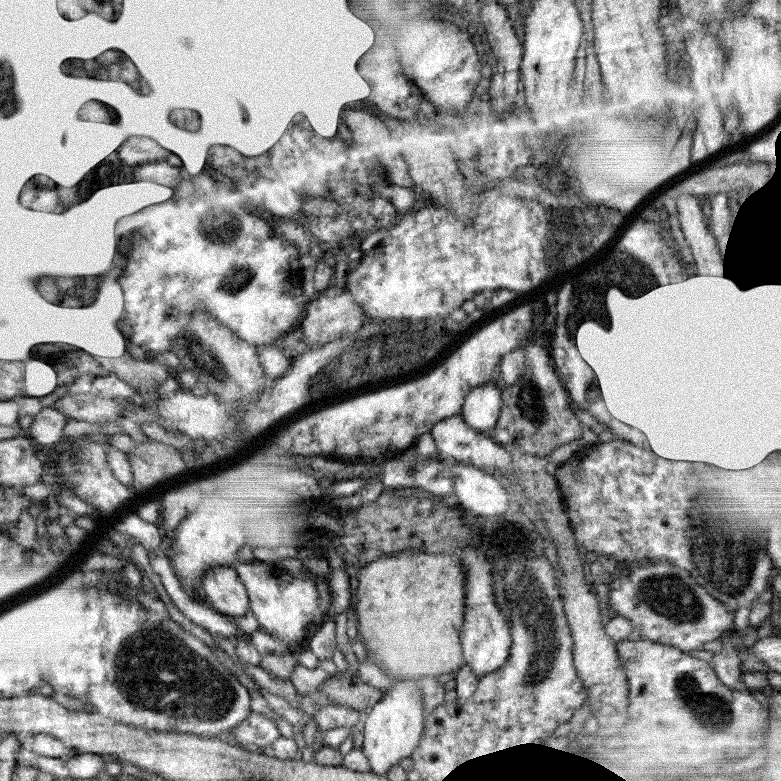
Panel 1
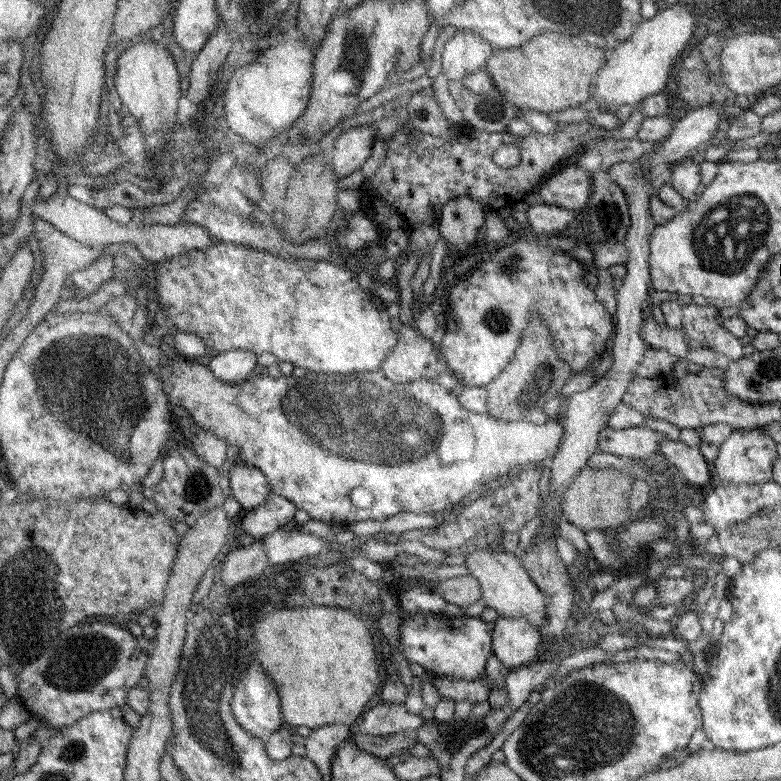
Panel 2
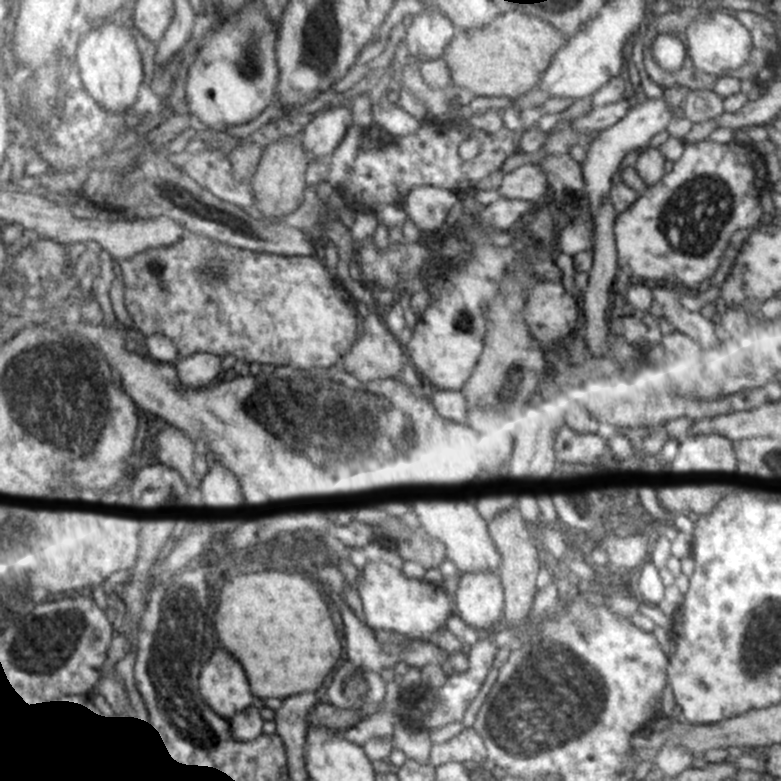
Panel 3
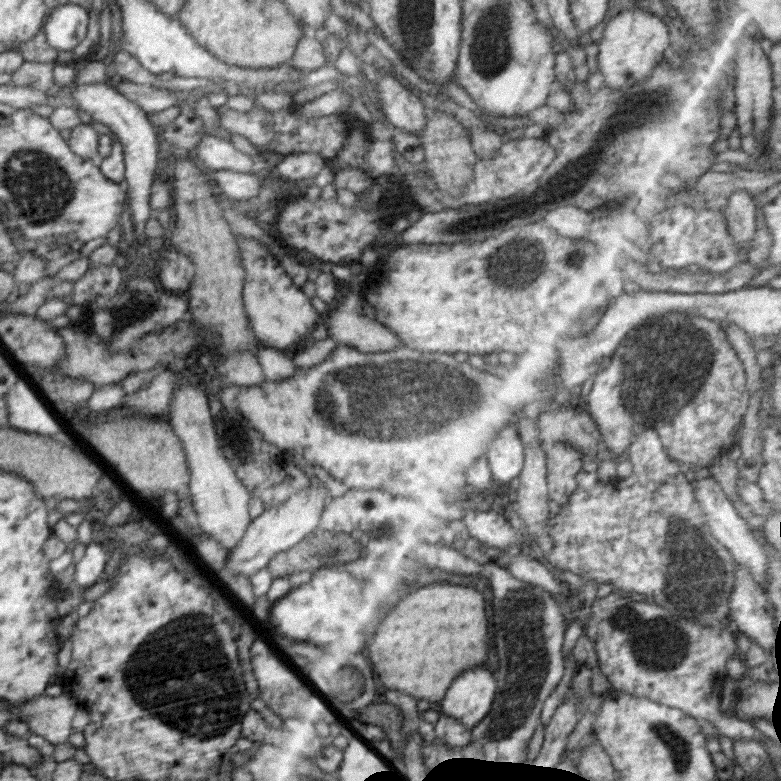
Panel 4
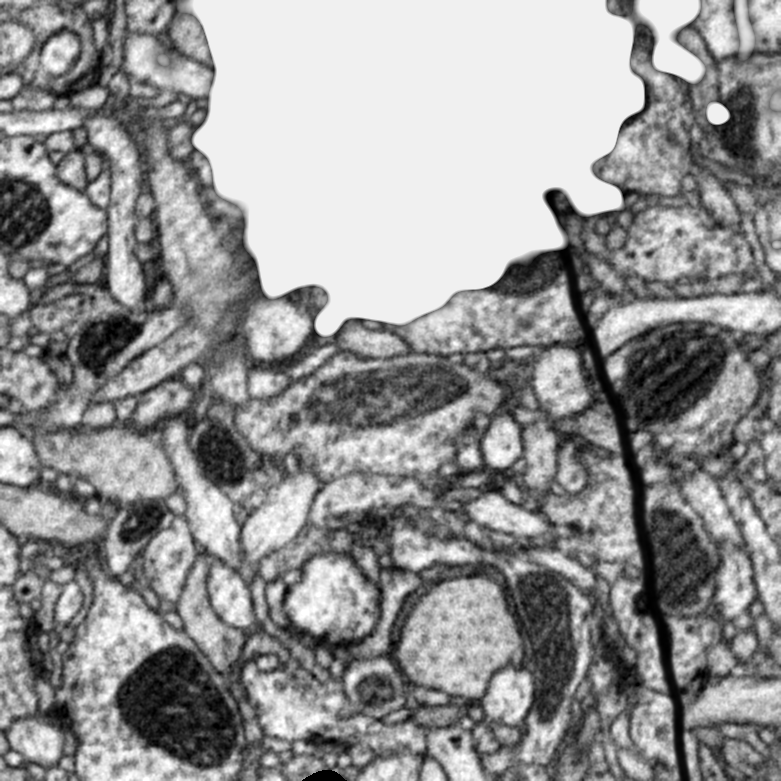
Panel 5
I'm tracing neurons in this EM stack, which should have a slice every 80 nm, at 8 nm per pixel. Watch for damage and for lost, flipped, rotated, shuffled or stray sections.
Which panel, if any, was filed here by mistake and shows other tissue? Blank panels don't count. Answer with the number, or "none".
none

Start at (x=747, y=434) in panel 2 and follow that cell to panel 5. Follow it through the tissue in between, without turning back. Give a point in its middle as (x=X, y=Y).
(x=3, y=456)

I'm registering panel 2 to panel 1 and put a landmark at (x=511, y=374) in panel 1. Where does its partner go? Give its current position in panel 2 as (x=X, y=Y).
(x=220, y=458)

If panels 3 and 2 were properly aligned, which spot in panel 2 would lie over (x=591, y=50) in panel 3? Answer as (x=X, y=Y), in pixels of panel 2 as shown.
(x=629, y=68)

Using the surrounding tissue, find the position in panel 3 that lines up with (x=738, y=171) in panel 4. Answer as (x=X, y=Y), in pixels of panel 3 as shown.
(x=0, y=192)

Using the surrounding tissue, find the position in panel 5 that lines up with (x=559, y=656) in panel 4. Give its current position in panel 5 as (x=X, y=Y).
(x=587, y=645)

